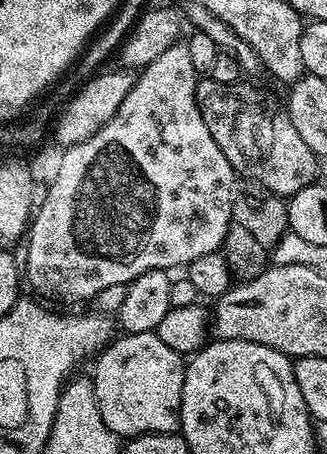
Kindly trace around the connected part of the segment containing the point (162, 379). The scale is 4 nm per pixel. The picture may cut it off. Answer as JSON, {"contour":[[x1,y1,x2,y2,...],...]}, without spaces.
{"contour":[[156,332,121,335,113,339,95,360,96,376,93,375,91,381,96,391,98,410,103,422,116,436,131,438,148,432,172,434,179,429,186,360,166,346]]}

